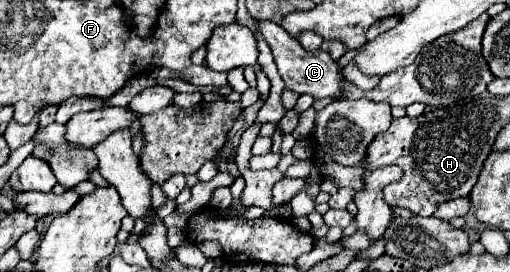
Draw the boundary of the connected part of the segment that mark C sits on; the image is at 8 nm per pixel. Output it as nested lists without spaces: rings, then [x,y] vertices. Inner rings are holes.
[[[255,20],[257,24],[257,32],[265,38],[265,42],[271,46],[273,56],[275,56],[275,64],[279,68],[279,74],[285,82],[287,90],[293,90],[297,94],[311,94],[313,98],[323,98],[323,96],[339,96],[341,94],[341,70],[337,68],[335,60],[329,56],[329,52],[323,50],[315,50],[315,52],[307,52],[301,48],[301,44],[289,36],[279,24],[271,22],[271,20]]]

